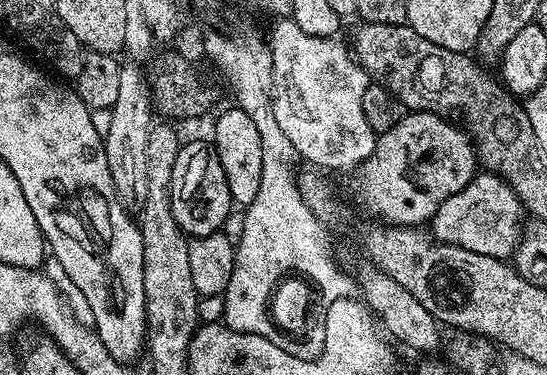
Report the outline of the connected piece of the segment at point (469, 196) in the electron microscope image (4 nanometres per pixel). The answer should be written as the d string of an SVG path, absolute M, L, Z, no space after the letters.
M489 171L475 172L474 178L456 195L444 199L436 215L428 222L429 232L435 241L464 247L489 257L513 258L514 249L522 238L524 210L516 191L508 187L502 177Z

